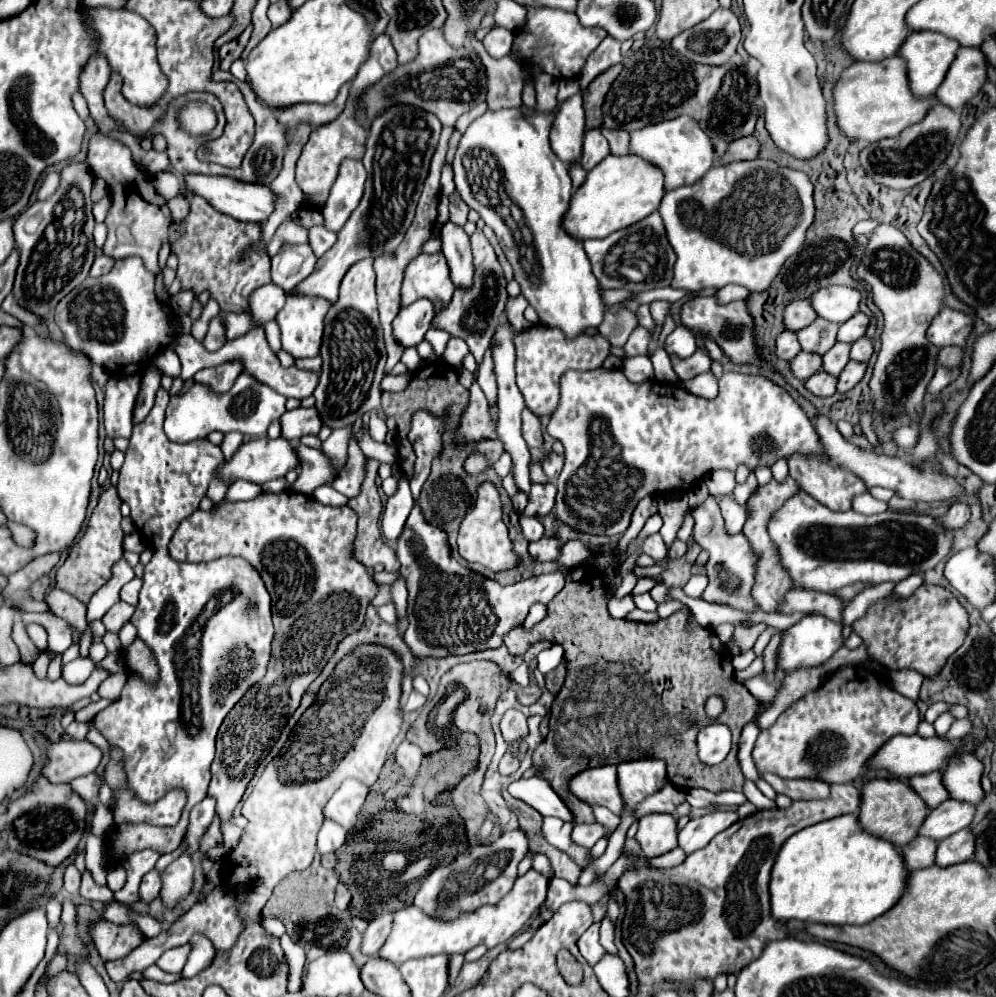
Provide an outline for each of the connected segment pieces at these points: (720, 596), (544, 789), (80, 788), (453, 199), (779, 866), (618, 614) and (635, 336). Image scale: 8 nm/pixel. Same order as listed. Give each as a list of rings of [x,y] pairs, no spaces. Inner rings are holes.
[[[710,496],[700,508],[696,508],[692,512],[694,518],[694,540],[710,552],[708,564],[706,564],[706,572],[708,572],[708,588],[704,592],[704,600],[706,602],[720,602],[720,604],[730,604],[734,608],[752,612],[756,610],[754,600],[752,600],[752,584],[754,584],[754,564],[756,564],[756,556],[750,550],[750,544],[746,540],[746,536],[740,532],[736,536],[728,536],[724,532],[724,524],[722,524],[722,516],[720,516],[720,508],[716,504],[716,500]]]
[[[520,778],[508,786],[508,792],[516,798],[538,810],[542,816],[556,816],[564,822],[572,822],[572,812],[566,804],[552,792],[552,786],[540,778]]]
[[[88,774],[88,776],[82,776],[82,778],[76,778],[70,782],[72,790],[90,806],[96,804],[96,798],[98,798],[98,786],[100,786],[100,778],[96,774]]]
[[[454,192],[454,194],[450,194],[450,220],[454,222],[454,224],[458,224],[458,226],[464,226],[466,224],[466,216],[468,216],[468,206],[464,204],[464,200]]]
[[[856,814],[830,818],[796,832],[778,850],[768,884],[772,916],[776,916],[776,920],[802,920],[836,926],[866,924],[896,904],[896,898],[904,894],[906,876],[908,870],[904,868],[904,860],[900,860],[900,850],[882,838],[862,832]]]
[[[626,596],[626,598],[622,598],[622,600],[612,598],[612,600],[608,602],[608,612],[610,612],[612,618],[624,618],[632,608],[634,608],[632,596]]]
[[[638,326],[638,328],[630,334],[628,342],[624,344],[624,358],[634,356],[634,354],[646,354],[648,344],[650,344],[650,332],[648,332],[646,328]]]

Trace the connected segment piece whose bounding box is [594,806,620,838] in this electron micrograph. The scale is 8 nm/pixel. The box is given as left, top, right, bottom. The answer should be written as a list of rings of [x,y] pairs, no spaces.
[[[594,806],[594,816],[596,816],[596,820],[598,820],[598,824],[602,824],[604,826],[604,838],[610,838],[610,834],[618,828],[618,824],[620,824],[620,816],[616,816],[616,814],[612,814],[608,808],[596,808]]]

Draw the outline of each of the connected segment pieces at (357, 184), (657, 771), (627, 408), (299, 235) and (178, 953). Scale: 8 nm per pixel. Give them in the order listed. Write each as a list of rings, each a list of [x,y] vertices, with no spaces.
[[[346,160],[340,166],[340,176],[336,178],[336,184],[332,186],[332,192],[328,196],[328,204],[322,212],[324,216],[324,228],[338,232],[356,204],[360,202],[360,196],[364,192],[366,172],[362,162],[358,160]]]
[[[642,758],[620,762],[616,766],[618,788],[624,800],[624,808],[632,812],[646,796],[666,786],[666,764],[658,758]]]
[[[620,368],[608,370],[568,370],[560,378],[560,402],[550,416],[548,434],[564,444],[564,468],[556,480],[558,494],[554,514],[566,526],[596,536],[620,536],[630,524],[636,504],[644,496],[662,496],[664,492],[684,492],[694,482],[716,470],[736,472],[740,464],[754,472],[758,466],[772,466],[776,460],[788,460],[792,454],[824,456],[814,424],[794,398],[764,376],[724,372],[720,392],[714,400],[690,394],[688,390],[658,380],[634,384]]]
[[[280,226],[268,244],[267,252],[270,257],[275,256],[283,244],[308,243],[308,230],[302,226]]]
[[[176,946],[166,950],[158,960],[158,968],[162,968],[164,972],[182,972],[184,962],[186,962],[186,954],[190,952],[190,946]]]

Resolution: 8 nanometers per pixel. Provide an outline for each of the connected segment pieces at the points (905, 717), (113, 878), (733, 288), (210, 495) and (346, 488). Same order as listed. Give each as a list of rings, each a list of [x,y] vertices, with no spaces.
[[[846,666],[834,672],[818,690],[806,694],[802,700],[792,704],[786,712],[778,716],[778,720],[760,732],[754,746],[754,762],[760,774],[776,772],[784,778],[798,776],[820,776],[830,784],[854,782],[858,776],[866,772],[868,758],[874,756],[878,746],[888,742],[888,738],[896,734],[914,734],[920,724],[918,706],[890,688],[886,682],[870,674],[860,666]]]
[[[120,864],[112,866],[110,872],[108,872],[108,886],[110,886],[114,892],[118,892],[124,884],[126,884],[126,872],[124,872],[124,868],[122,868]]]
[[[728,284],[718,290],[716,298],[722,298],[722,302],[732,302],[732,300],[744,300],[748,296],[748,290],[736,284]]]
[[[210,482],[208,492],[206,492],[206,498],[212,500],[214,504],[218,504],[218,502],[224,498],[226,492],[228,492],[228,488],[224,488],[224,484],[220,484],[220,482]]]
[[[352,440],[348,446],[348,462],[332,482],[332,488],[342,492],[346,498],[358,496],[360,484],[364,480],[364,462],[366,456],[360,452],[360,448],[356,448],[356,442]]]

